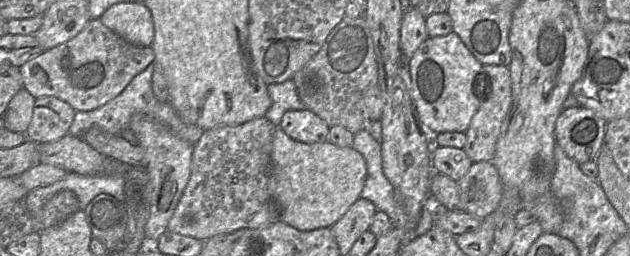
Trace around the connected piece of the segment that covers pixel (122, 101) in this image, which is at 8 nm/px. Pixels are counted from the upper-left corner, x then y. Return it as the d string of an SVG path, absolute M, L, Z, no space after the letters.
M151 63L144 71L136 75L118 96L105 105L91 111L76 111L69 133L82 138L91 127L99 127L105 132L120 135L123 129L129 128L131 118L135 114L143 114L162 124L176 137L191 144L196 144L204 130L185 123L169 102L161 102L156 99L152 89L153 72L154 63Z

